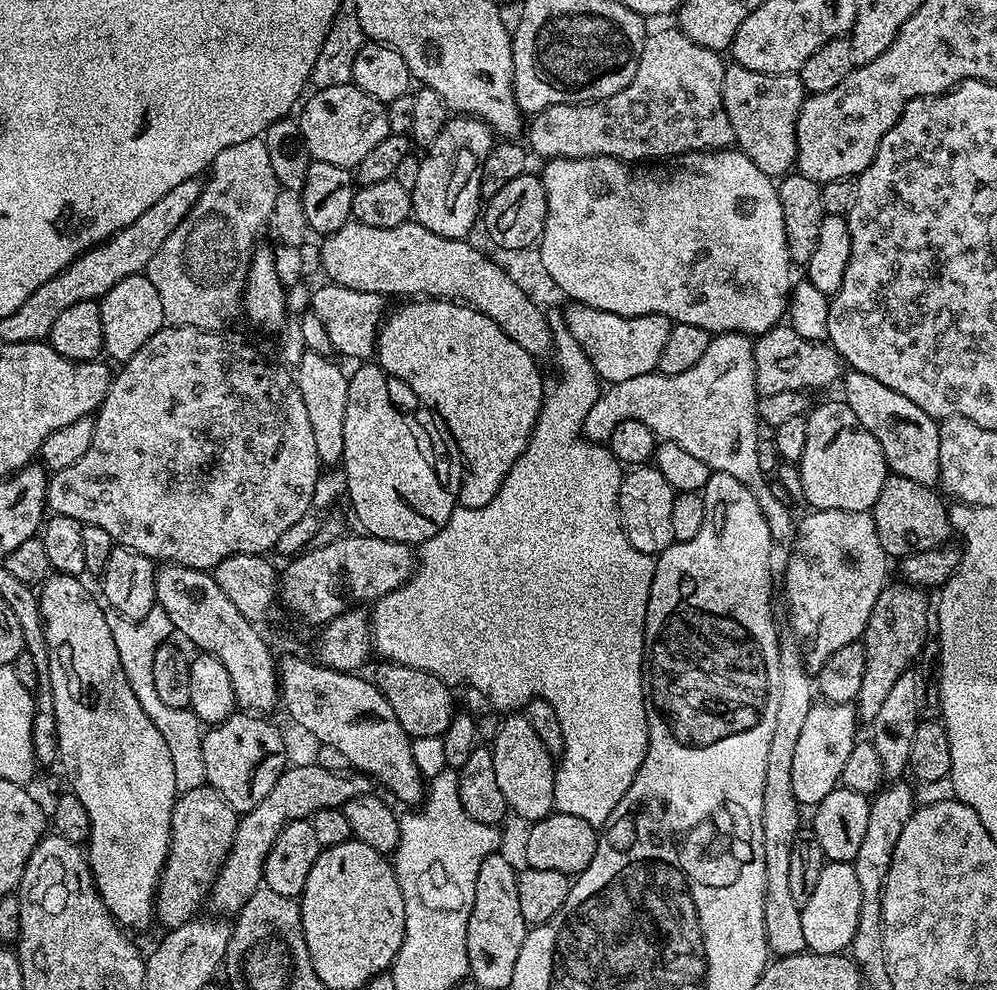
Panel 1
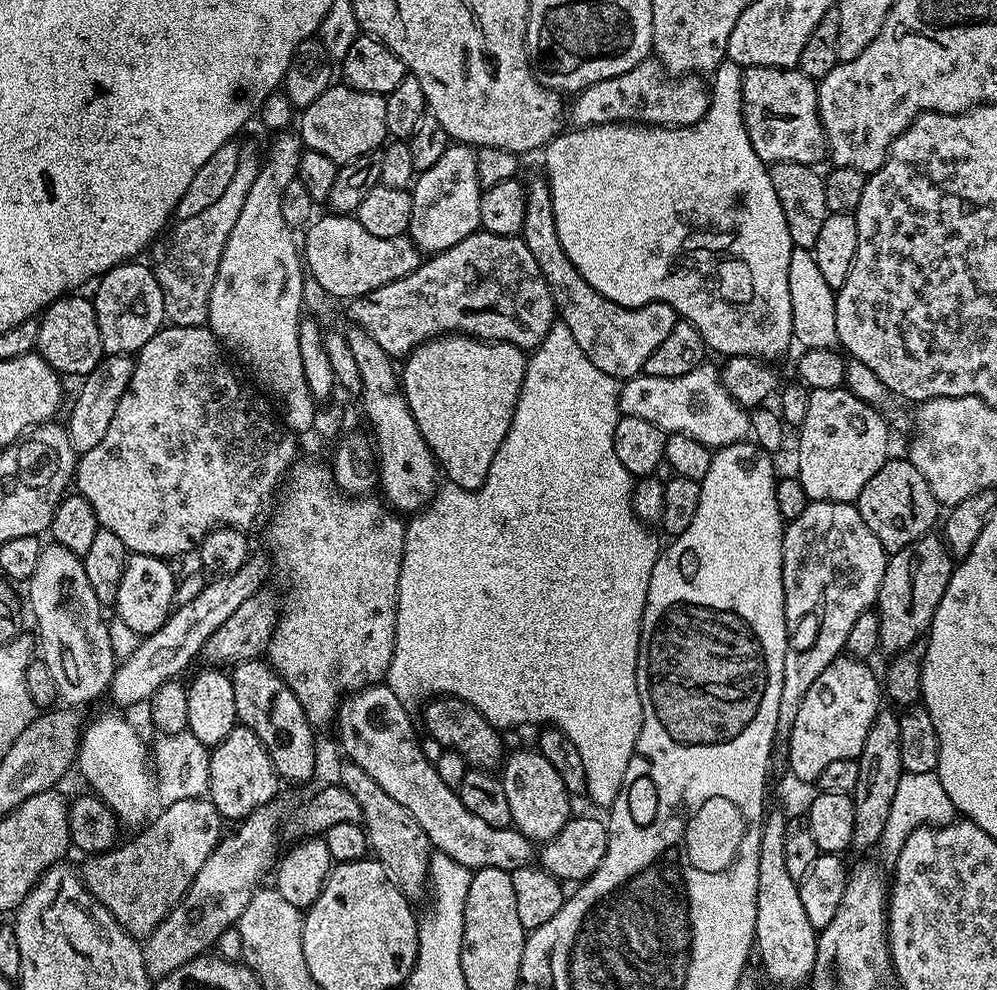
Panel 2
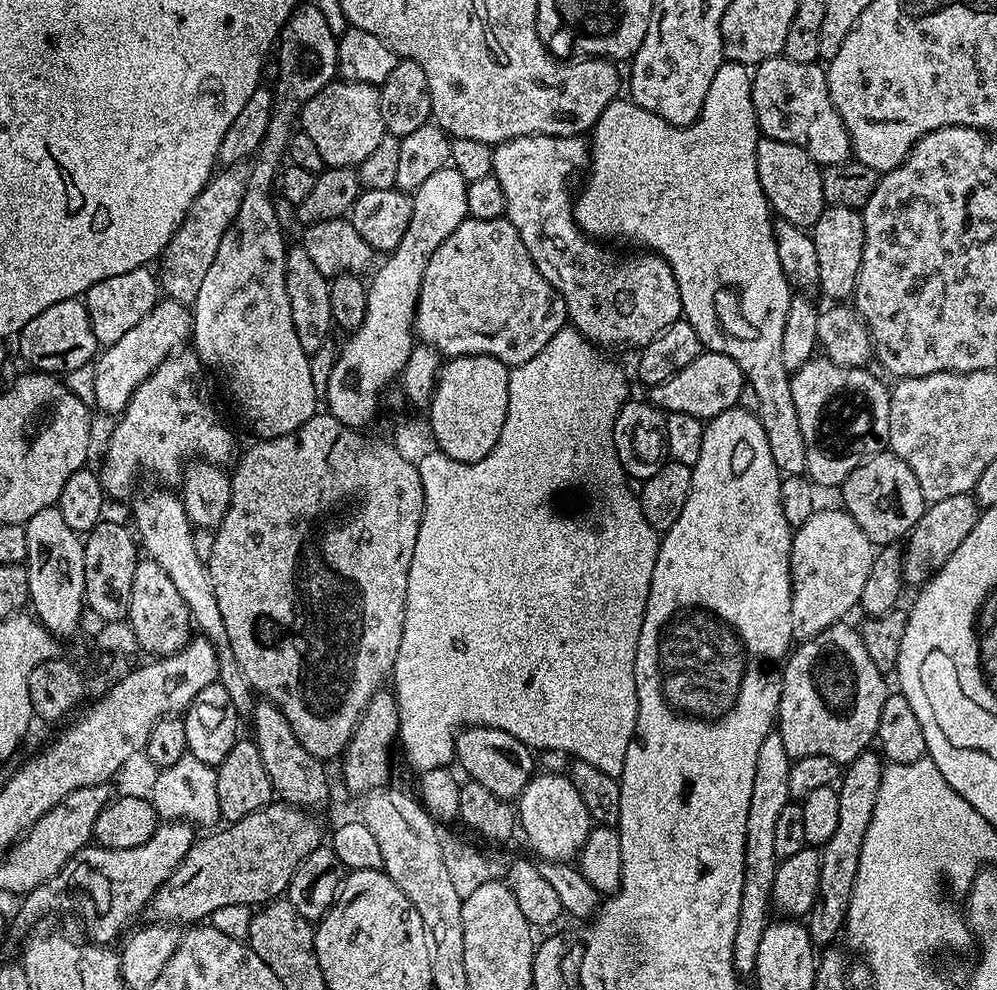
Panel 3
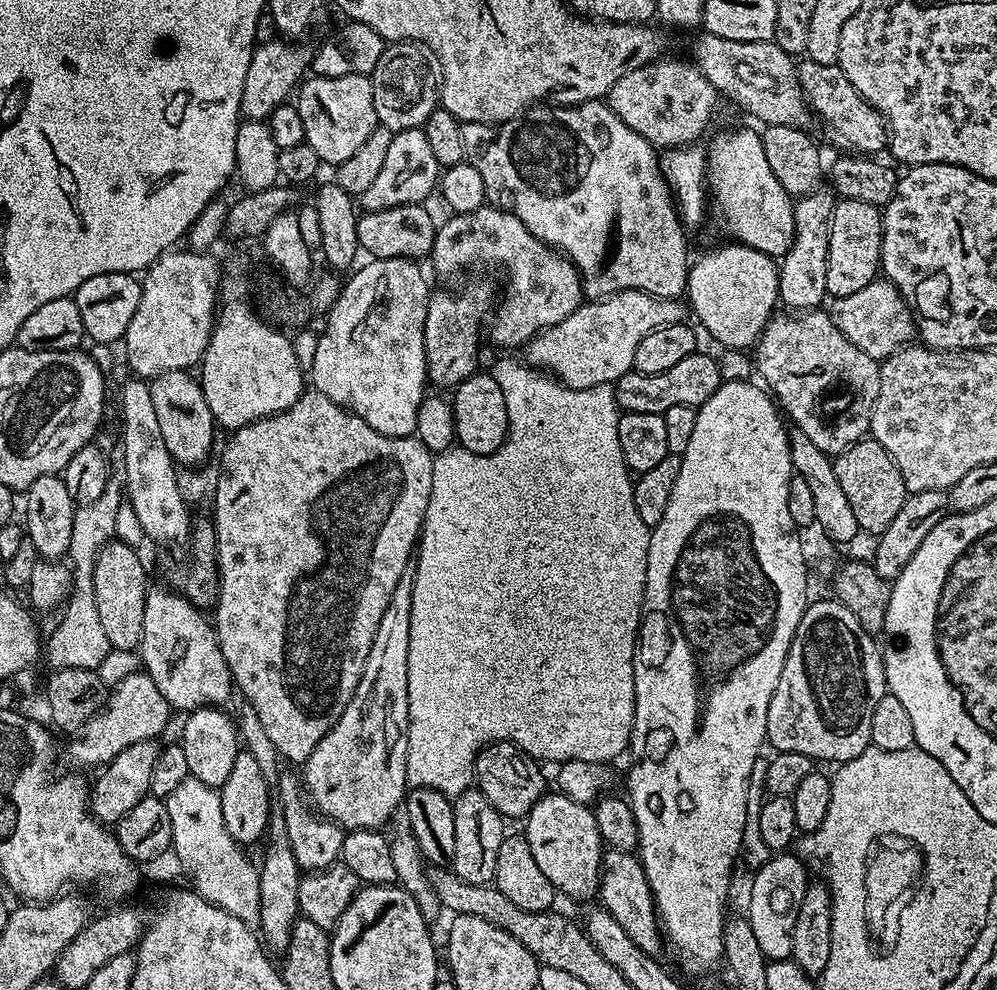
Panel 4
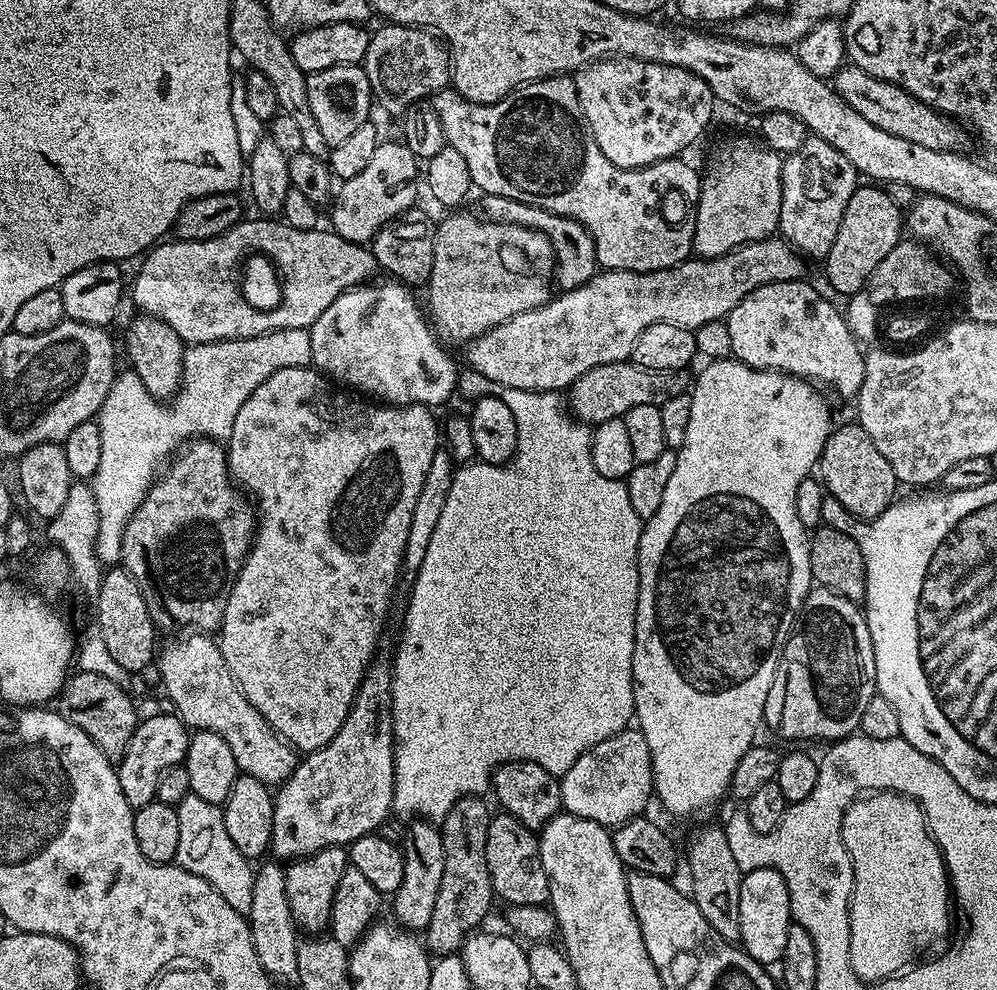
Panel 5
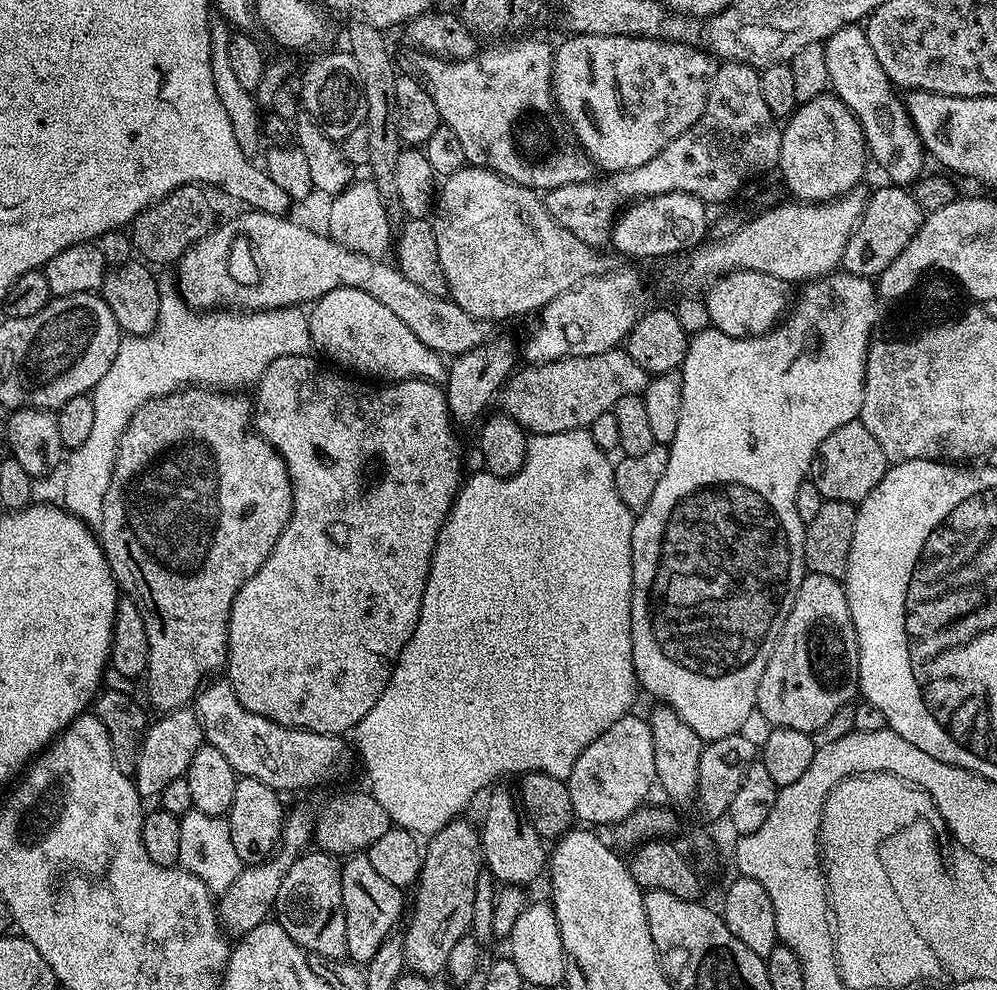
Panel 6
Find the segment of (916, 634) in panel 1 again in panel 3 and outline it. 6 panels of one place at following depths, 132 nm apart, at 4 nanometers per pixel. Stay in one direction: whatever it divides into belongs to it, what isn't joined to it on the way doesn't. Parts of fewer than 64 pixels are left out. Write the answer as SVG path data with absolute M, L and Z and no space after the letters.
M966 492L954 494L954 498L931 501L925 507L922 518L918 518L906 537L908 549L905 547L902 552L905 585L923 586L927 580L932 579L933 574L944 565L946 558L950 558L950 554L954 554L954 550L958 550L958 546L966 542L966 534L974 530L981 511L975 495Z

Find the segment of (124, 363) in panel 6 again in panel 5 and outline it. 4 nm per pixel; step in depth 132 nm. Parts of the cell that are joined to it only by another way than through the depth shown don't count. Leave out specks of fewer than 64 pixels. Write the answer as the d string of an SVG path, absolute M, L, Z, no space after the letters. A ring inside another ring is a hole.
M283 328L256 336L253 340L219 340L209 344L194 344L184 349L184 376L180 380L180 390L171 401L172 408L161 402L142 386L142 378L131 370L121 371L116 381L110 386L110 394L106 394L106 402L98 413L98 423L102 436L102 455L98 461L98 470L92 476L90 485L98 510L98 534L96 552L101 564L116 566L120 564L122 554L122 534L126 534L126 526L144 501L158 475L158 469L192 437L211 438L217 442L227 441L232 433L234 418L238 418L238 410L242 410L242 402L250 398L250 394L274 370L282 370L290 366L307 368L312 364L310 350L310 331L307 328ZM180 416L196 416L192 420L192 432L188 424Z

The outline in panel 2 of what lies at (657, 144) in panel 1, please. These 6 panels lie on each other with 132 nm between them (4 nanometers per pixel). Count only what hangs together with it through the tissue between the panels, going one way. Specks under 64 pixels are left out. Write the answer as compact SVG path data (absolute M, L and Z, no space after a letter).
M649 58L638 62L634 70L626 70L626 74L618 74L618 78L606 78L602 82L594 82L586 86L581 92L575 93L573 104L570 104L570 120L575 127L585 128L595 124L618 124L621 122L635 122L662 128L685 128L698 122L708 109L710 88L704 84L699 75L674 76L665 72L659 60Z

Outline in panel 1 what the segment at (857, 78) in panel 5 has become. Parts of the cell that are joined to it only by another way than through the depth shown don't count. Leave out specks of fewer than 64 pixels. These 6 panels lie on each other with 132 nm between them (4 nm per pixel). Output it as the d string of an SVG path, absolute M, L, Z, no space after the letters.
M732 62L724 69L722 98L739 151L745 152L762 174L783 177L796 163L796 123L806 99L799 75L762 74Z

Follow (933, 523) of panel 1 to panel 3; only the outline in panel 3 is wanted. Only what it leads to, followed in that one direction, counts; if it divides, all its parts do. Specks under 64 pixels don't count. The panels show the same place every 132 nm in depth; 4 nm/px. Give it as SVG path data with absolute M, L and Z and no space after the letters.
M882 450L877 456L871 456L866 462L862 462L862 466L854 469L843 484L839 485L839 492L844 499L843 511L848 512L850 518L858 522L858 526L862 526L862 534L866 534L866 538L870 538L876 546L903 541L918 522L918 518L922 518L926 507L922 486L918 486L918 478L914 478L914 470L910 470L910 466L906 466L906 462L902 462L902 458L898 458L890 450Z

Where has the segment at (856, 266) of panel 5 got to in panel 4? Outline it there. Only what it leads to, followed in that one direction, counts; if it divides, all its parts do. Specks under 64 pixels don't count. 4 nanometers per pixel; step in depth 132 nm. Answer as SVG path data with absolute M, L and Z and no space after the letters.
M837 199L830 218L830 242L826 258L826 290L835 298L858 294L862 286L870 286L880 272L880 250L884 218L879 207L870 202Z

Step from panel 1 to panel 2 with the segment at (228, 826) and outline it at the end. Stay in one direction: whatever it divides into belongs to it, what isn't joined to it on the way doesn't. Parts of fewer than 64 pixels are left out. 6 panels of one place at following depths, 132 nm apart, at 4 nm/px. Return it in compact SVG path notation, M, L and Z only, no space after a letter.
M204 796L182 798L182 802L169 804L160 811L151 817L146 827L133 835L137 836L129 844L121 843L110 852L89 855L85 859L88 861L78 868L84 887L90 890L90 894L94 894L94 898L104 902L106 910L110 910L110 914L122 925L124 931L137 938L147 938L168 917L170 910L174 910L176 903L184 897L194 878L198 878L198 870L202 870L206 858L210 858L222 839L221 814L211 800Z

